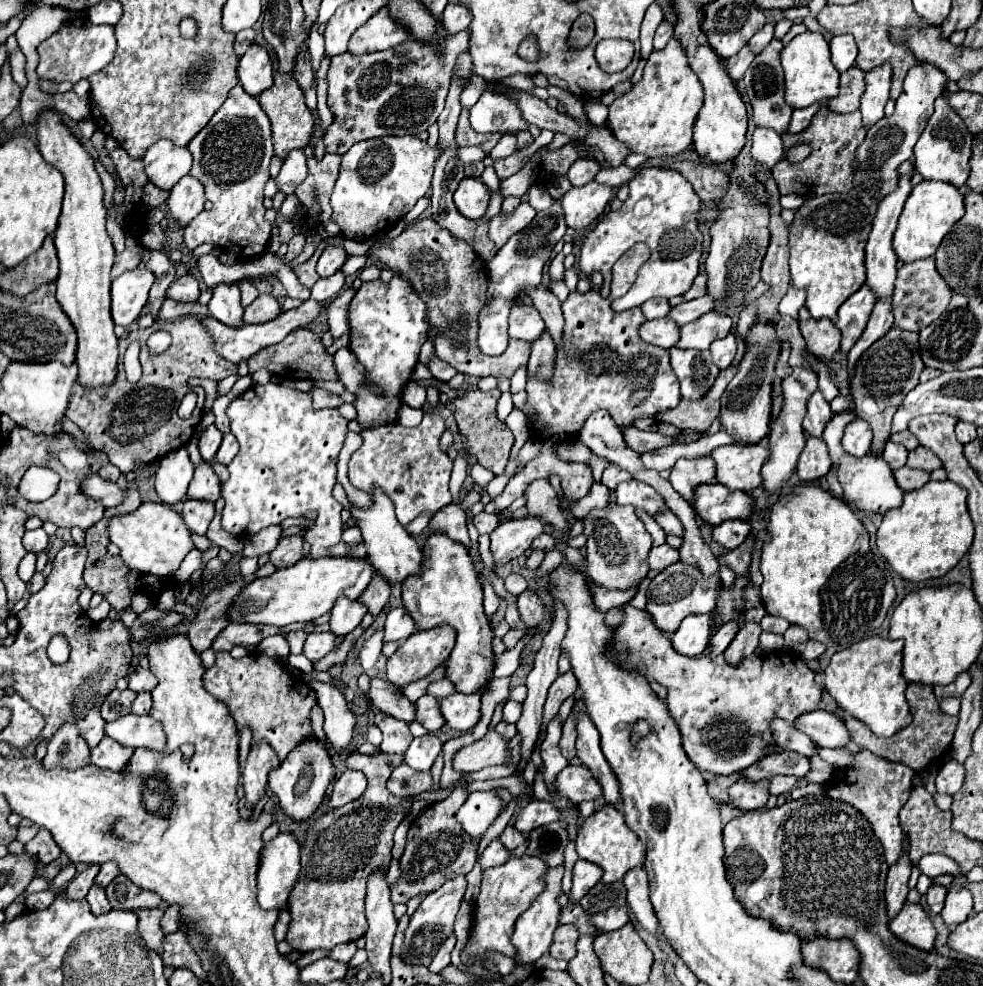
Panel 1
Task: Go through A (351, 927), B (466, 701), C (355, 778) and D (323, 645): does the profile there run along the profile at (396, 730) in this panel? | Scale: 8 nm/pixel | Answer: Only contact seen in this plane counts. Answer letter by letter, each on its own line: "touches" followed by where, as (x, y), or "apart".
A: touches (391, 753)
B: apart
C: apart
D: apart

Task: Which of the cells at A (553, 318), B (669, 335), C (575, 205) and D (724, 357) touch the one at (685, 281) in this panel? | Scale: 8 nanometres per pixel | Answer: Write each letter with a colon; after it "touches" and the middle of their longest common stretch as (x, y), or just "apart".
A: apart
B: apart
C: touches (595, 221)
D: apart

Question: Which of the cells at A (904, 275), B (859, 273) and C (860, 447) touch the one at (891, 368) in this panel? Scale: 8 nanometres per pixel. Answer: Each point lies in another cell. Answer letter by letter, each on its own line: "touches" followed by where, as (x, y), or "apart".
A: touches (905, 330)
B: apart
C: touches (871, 430)

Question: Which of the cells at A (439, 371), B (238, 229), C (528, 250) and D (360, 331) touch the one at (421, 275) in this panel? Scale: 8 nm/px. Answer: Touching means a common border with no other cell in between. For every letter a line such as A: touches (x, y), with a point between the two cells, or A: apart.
A: touches (447, 362)
B: apart
C: touches (477, 321)
D: touches (425, 304)

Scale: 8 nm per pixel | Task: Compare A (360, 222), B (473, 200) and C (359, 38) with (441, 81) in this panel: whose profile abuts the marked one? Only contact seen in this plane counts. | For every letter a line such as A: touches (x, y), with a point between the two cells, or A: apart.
A: touches (377, 137)
B: apart
C: touches (377, 51)

